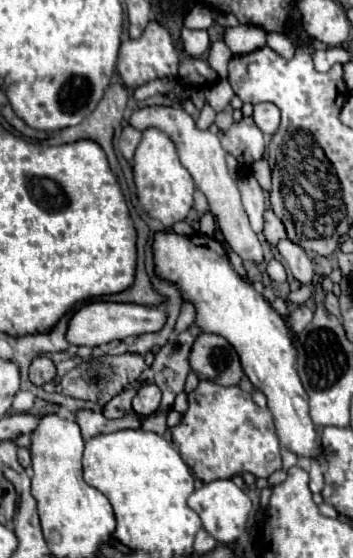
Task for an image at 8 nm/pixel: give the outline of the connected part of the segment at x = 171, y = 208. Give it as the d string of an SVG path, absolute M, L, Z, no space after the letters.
M147 128L141 136L141 142L133 156L133 180L141 206L151 218L161 220L165 226L173 226L179 220L185 220L193 208L195 184L191 174L179 162L177 150L167 134L157 128Z

